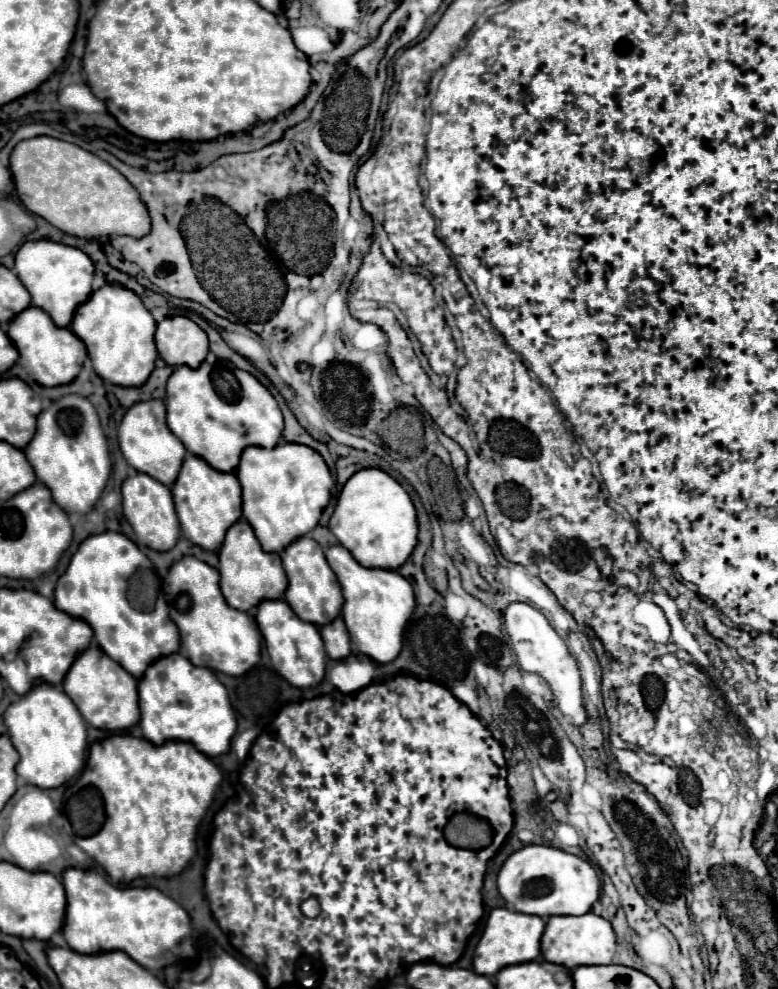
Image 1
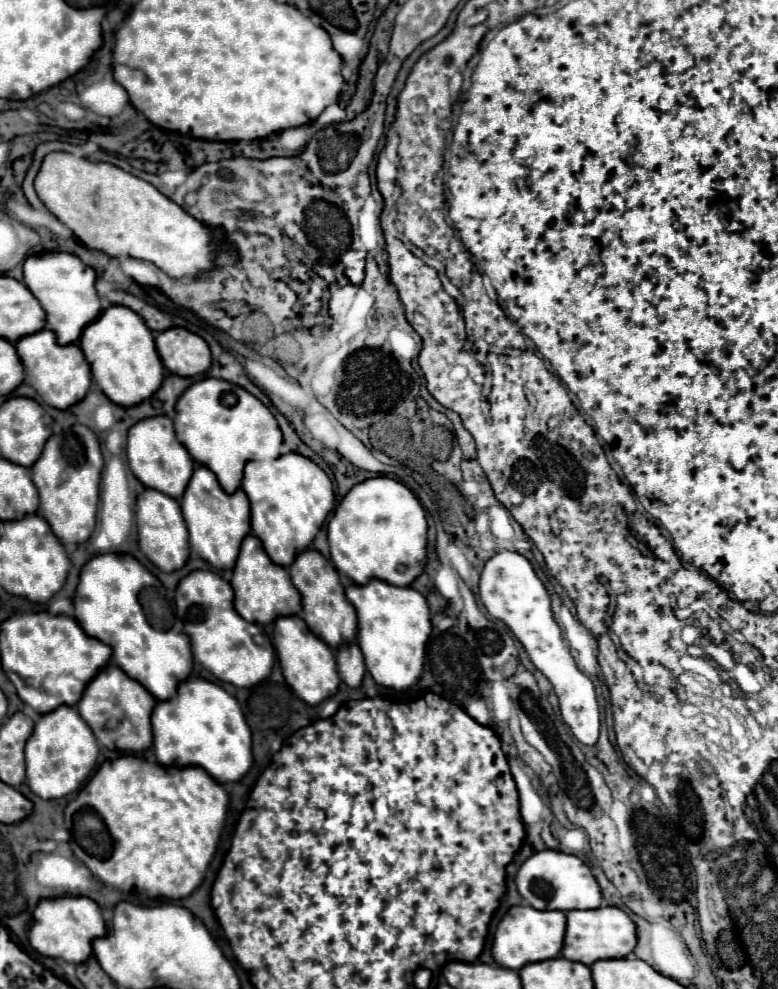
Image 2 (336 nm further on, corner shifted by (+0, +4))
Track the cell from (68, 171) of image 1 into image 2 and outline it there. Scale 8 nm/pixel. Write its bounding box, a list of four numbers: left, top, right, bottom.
[34,151,222,279]

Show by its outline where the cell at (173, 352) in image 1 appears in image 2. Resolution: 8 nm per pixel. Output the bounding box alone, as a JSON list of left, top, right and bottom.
[156,327,210,377]

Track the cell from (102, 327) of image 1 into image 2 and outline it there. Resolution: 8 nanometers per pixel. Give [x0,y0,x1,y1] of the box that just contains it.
[78,305,164,407]

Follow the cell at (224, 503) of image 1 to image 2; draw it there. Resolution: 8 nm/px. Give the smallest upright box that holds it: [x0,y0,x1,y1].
[180,465,250,569]

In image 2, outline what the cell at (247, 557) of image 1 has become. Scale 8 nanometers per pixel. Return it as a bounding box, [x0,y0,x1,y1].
[230,535,302,625]

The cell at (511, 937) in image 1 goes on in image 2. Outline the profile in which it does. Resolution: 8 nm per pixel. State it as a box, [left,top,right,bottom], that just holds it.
[494,905,566,969]

